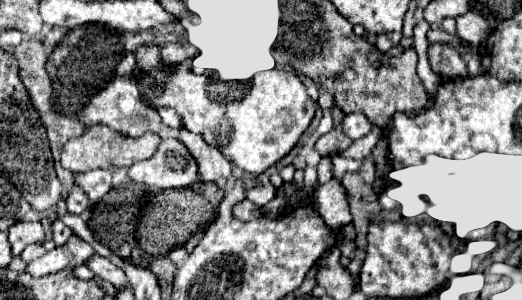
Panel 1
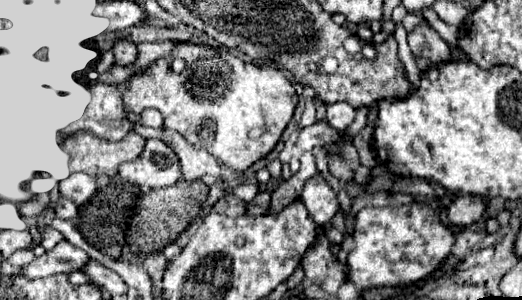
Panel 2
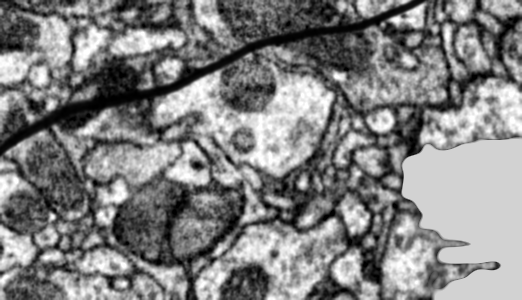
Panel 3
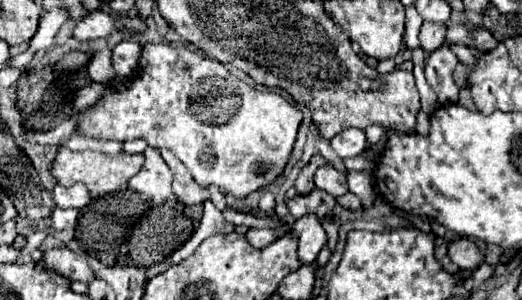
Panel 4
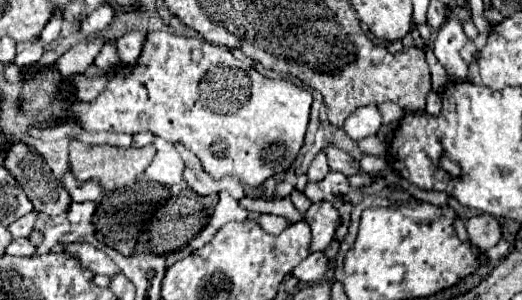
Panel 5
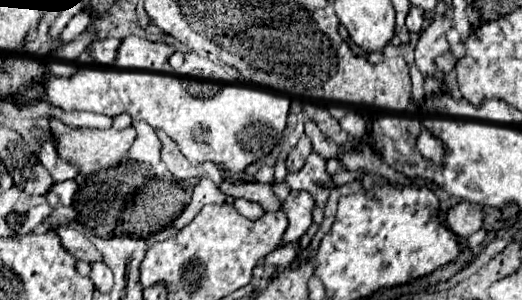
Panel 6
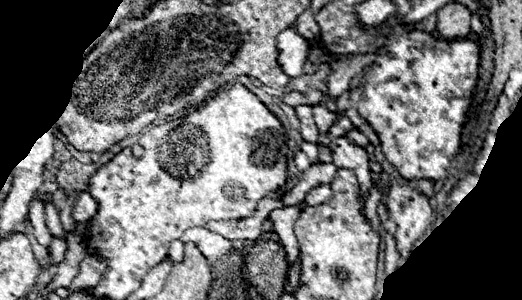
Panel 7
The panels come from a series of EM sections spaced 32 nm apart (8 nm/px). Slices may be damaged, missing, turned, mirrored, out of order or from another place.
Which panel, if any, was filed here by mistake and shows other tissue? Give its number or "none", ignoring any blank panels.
none

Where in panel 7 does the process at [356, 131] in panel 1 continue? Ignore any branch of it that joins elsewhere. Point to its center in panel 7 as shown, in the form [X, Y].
[293, 47]

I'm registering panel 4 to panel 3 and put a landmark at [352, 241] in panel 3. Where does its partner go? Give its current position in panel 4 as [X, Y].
[308, 258]

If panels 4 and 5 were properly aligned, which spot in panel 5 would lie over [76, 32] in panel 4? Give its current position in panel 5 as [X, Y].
[84, 24]

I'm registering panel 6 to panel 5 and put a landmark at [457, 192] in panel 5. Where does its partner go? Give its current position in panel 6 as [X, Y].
[437, 179]

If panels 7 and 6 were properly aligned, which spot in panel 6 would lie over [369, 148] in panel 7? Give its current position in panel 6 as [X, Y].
[313, 226]

